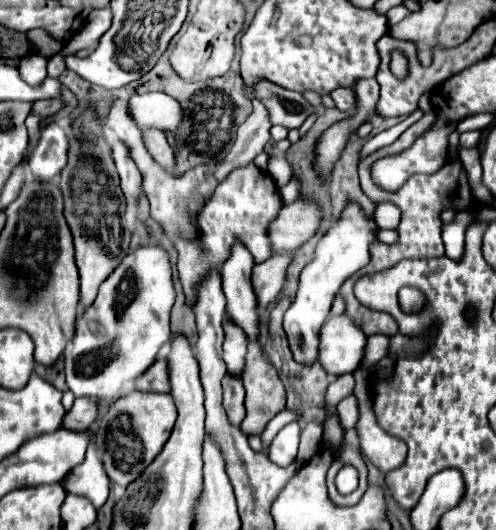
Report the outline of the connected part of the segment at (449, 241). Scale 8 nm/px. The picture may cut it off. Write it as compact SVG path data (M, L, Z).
M458 212L454 224L442 226L441 237L445 246L445 255L452 260L460 260L464 254L464 234L468 224L474 220L472 212Z

